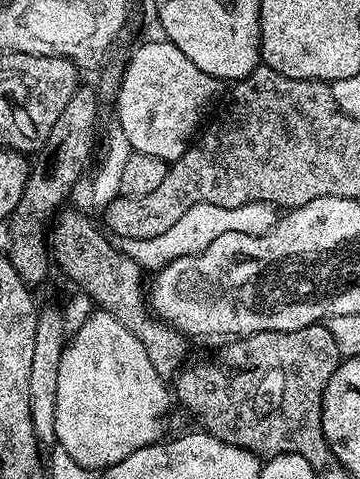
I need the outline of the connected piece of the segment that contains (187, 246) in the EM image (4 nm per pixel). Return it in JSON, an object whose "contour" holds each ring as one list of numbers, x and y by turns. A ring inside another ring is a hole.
{"contour":[[252,202,239,208,219,208,215,204,195,204,175,220,168,228,154,238,131,238,127,242,127,253,142,267,149,268,156,258,162,263,170,262,183,256,202,254,209,247,215,236,223,236,223,232,243,232,244,234,266,234,277,222,278,207,270,202]]}

